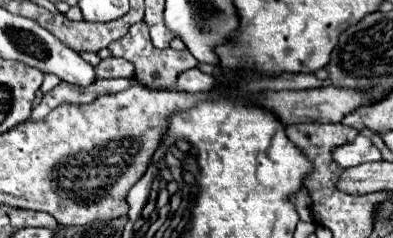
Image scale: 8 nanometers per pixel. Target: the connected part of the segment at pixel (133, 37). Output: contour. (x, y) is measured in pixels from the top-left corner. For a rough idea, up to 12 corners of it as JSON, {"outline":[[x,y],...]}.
{"outline":[[146,22],[108,50],[134,64],[134,80],[174,88],[198,66],[188,50],[156,48]]}

